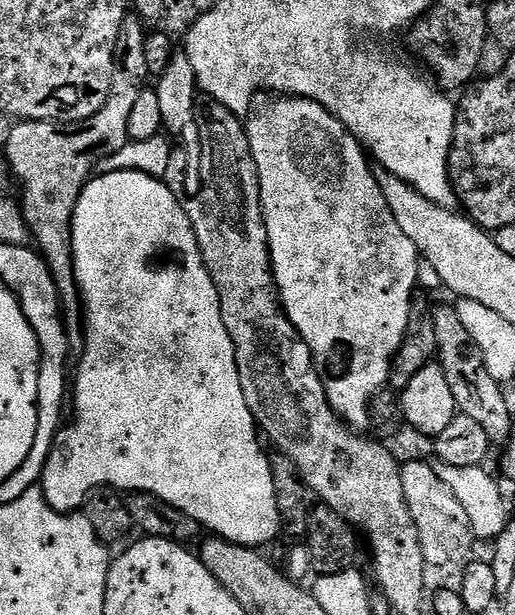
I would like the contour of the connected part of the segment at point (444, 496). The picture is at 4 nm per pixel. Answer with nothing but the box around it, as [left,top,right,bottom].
[401,459,474,567]

